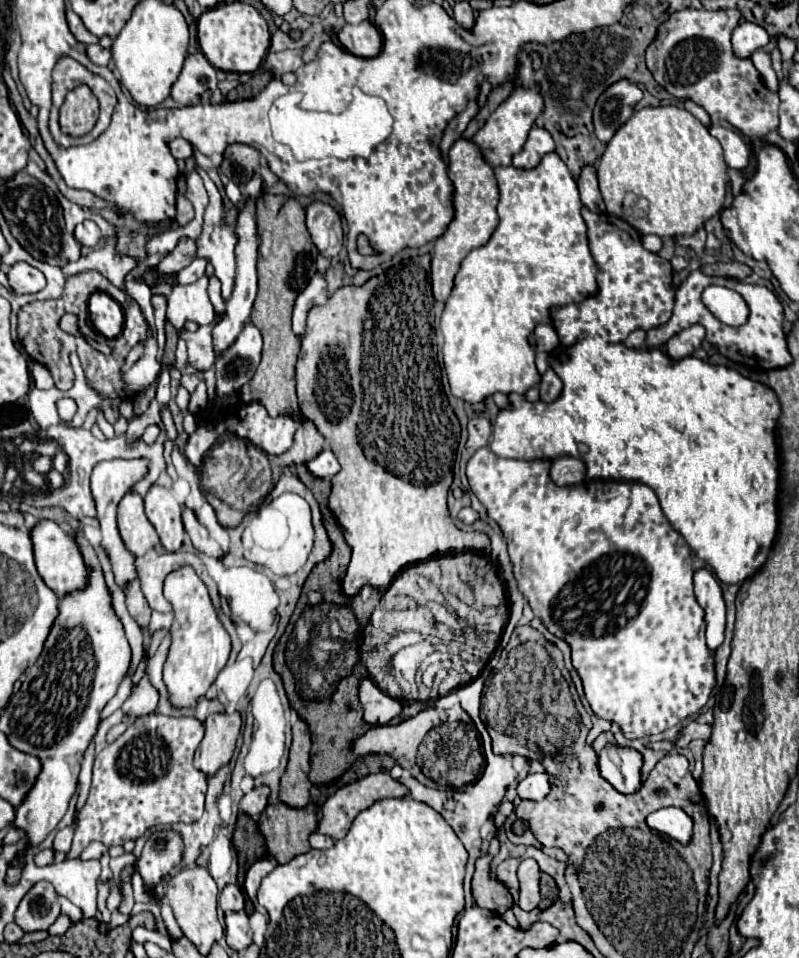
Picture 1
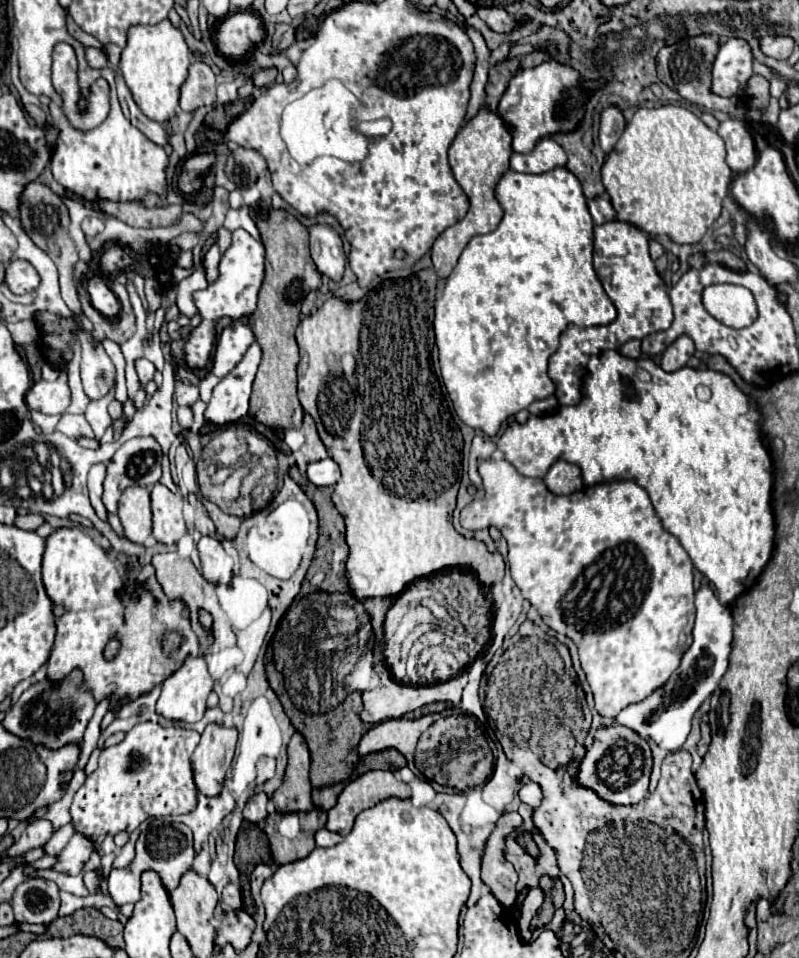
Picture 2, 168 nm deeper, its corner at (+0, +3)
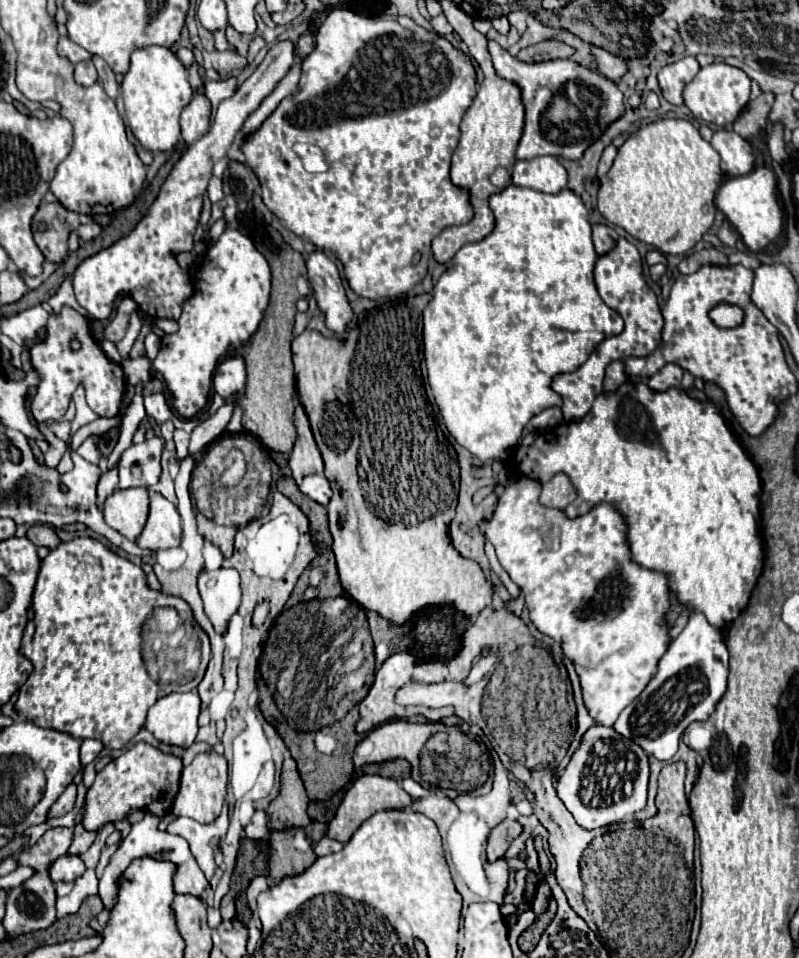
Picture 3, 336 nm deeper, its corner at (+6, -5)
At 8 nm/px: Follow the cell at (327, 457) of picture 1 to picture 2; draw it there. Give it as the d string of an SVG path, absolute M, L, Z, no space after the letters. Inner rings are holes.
M325 458L319 462L311 462L311 466L307 466L307 478L315 486L335 486L341 478L341 472L331 458Z

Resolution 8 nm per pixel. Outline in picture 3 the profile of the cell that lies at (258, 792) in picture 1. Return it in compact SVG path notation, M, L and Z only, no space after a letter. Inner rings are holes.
M257 810L251 818L251 822L245 826L245 836L251 840L263 840L267 834L269 834L267 814L263 810Z

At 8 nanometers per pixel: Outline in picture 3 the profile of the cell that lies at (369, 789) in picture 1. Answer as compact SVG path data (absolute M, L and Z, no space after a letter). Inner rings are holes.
M361 776L353 782L353 786L345 792L333 820L329 822L329 830L327 830L327 836L333 838L333 840L339 840L339 842L347 842L353 832L361 826L361 822L365 822L369 816L373 816L375 812L379 810L391 810L391 808L397 808L397 810L403 810L407 806L411 806L411 796L401 788L401 784L397 780L391 780L391 778L383 778L383 776Z

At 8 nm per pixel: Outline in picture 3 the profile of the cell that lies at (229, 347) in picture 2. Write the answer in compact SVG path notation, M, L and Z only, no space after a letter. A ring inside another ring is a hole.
M239 354L225 358L213 376L213 388L221 398L231 396L237 390L245 388L245 362Z

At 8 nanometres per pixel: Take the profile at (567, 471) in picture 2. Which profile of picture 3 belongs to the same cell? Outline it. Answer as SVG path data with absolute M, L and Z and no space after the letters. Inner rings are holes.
M555 474L549 482L543 484L539 502L543 506L549 506L549 508L565 508L573 502L575 496L577 496L577 492L575 492L569 476Z

